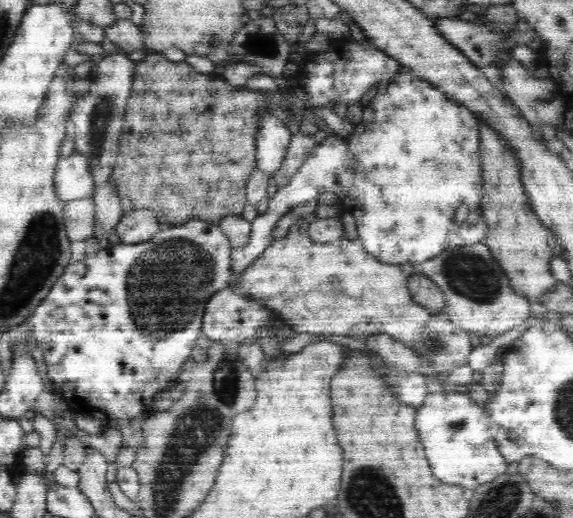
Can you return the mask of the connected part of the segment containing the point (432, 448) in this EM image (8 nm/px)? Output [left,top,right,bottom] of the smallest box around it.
[416,389,508,489]

